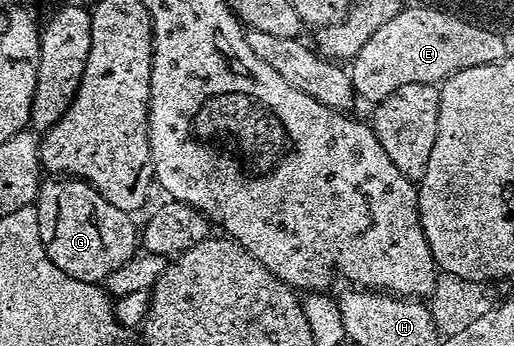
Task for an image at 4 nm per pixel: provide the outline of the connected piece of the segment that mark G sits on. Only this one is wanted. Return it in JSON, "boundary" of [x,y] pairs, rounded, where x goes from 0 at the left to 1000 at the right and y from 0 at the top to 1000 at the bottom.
{"boundary":[[[130,506],[93,520],[80,532],[66,590],[78,717],[113,783],[128,783],[132,801],[160,818],[200,818],[214,783],[267,740],[268,650],[257,642],[259,618],[222,598],[222,587],[206,587],[171,523]]]}

